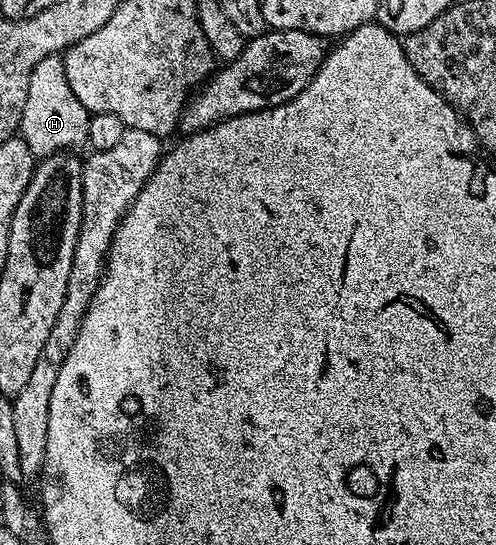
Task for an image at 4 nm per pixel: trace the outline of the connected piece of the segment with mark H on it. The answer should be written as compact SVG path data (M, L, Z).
M51 55L50 57L45 57L43 61L38 61L38 65L34 65L34 73L30 73L30 90L26 93L26 109L22 109L22 121L18 124L18 135L19 138L23 139L24 144L28 146L30 149L30 153L35 155L37 160L45 159L46 157L50 157L51 155L59 155L61 153L68 153L71 152L73 149L80 149L76 147L84 147L85 144L88 142L88 120L90 118L90 113L86 109L86 105L82 105L82 101L78 101L78 97L74 97L74 89L70 89L70 81L66 81L66 65L64 64L63 58L60 55Z

